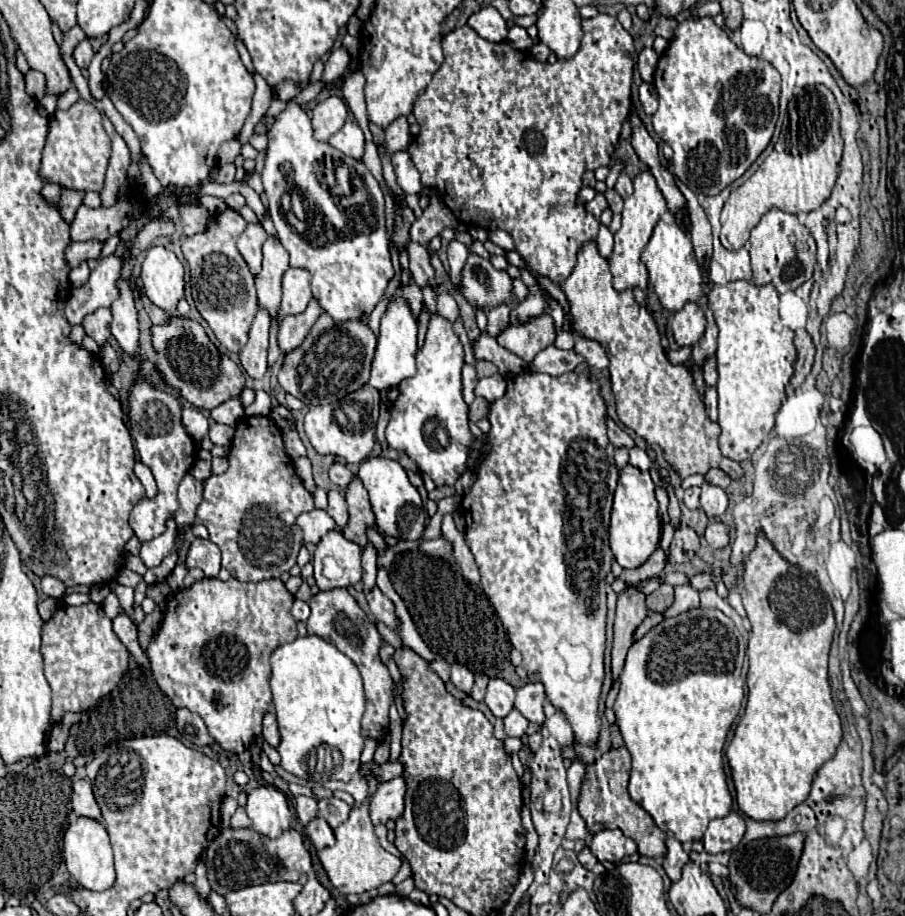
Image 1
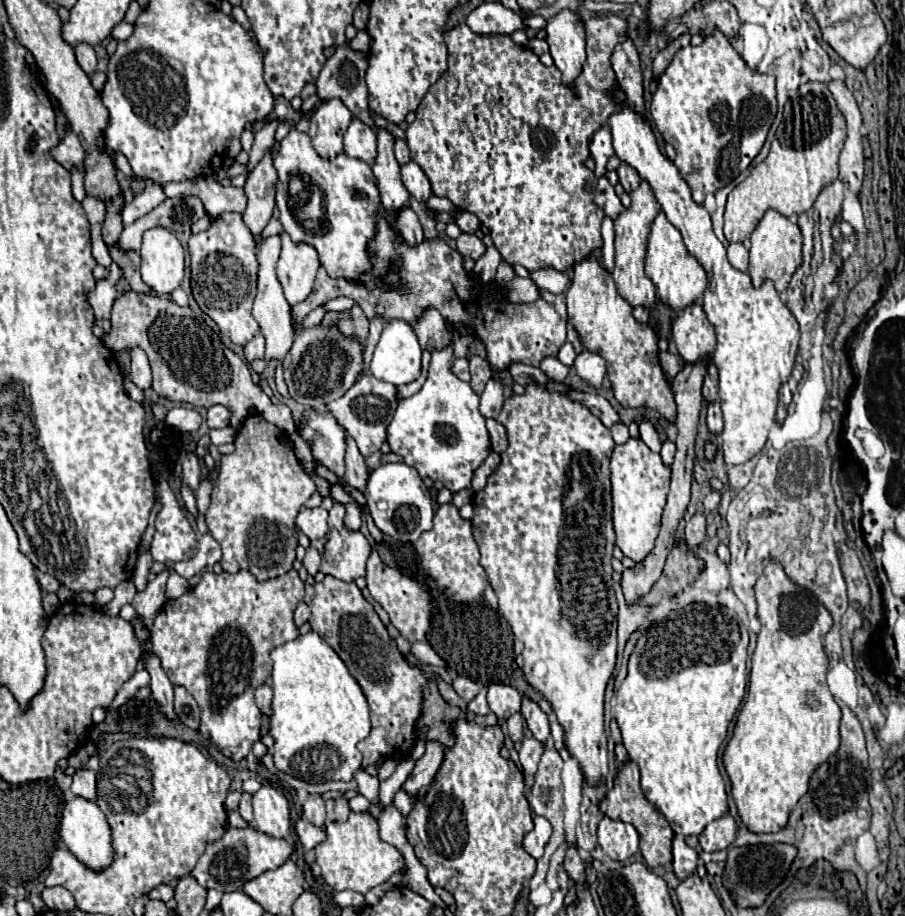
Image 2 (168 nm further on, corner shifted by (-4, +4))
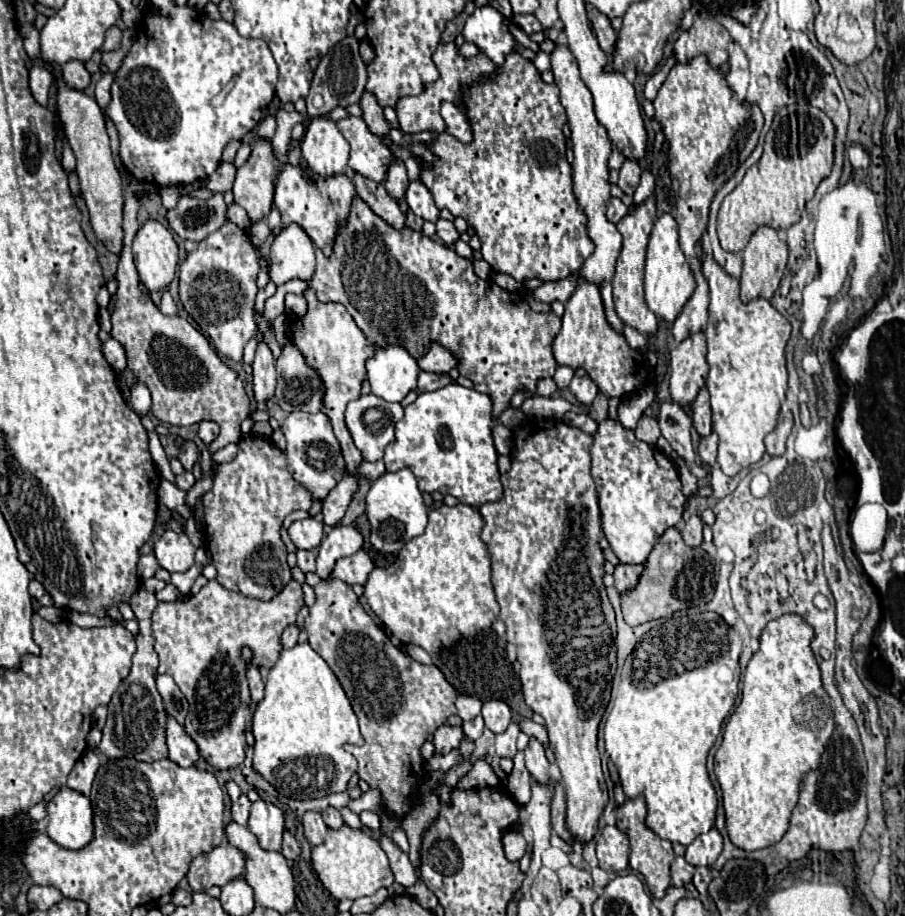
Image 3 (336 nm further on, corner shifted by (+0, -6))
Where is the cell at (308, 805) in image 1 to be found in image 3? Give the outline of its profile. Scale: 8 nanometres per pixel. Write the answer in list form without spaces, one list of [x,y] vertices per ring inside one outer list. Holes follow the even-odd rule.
[[[306,812],[302,816],[302,826],[304,826],[304,836],[310,842],[310,846],[318,846],[324,842],[328,826],[324,824],[320,812]]]

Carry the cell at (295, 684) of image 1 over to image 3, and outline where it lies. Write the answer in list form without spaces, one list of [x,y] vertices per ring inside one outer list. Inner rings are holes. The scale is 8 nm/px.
[[[308,642],[280,652],[266,680],[264,700],[256,708],[252,734],[256,738],[254,770],[280,794],[296,800],[344,792],[358,768],[356,758],[344,750],[344,744],[364,742],[358,718],[336,674]]]

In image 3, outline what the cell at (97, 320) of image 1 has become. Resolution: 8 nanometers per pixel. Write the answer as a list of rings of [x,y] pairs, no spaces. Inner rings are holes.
[[[132,182],[126,188],[124,202],[124,248],[120,252],[116,280],[116,306],[112,312],[112,332],[128,360],[128,368],[144,382],[152,392],[152,414],[166,424],[188,426],[202,420],[214,420],[220,424],[220,436],[209,445],[209,448],[224,448],[230,442],[238,442],[242,437],[240,426],[248,416],[250,398],[246,394],[240,376],[228,368],[210,346],[210,342],[184,318],[162,314],[152,300],[138,288],[140,278],[132,262],[132,240],[138,232],[136,212],[138,200],[134,198],[136,190],[156,190],[154,184]]]

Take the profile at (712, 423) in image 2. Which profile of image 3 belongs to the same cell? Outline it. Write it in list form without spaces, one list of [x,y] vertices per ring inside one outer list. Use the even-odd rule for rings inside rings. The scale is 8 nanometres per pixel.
[[[712,430],[710,436],[702,436],[698,444],[698,454],[704,464],[712,466],[716,462],[716,448],[718,448],[718,434]]]

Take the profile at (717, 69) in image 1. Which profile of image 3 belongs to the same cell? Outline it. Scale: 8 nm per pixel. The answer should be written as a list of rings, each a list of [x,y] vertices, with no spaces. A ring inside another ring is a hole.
[[[704,54],[694,56],[688,62],[674,64],[654,98],[654,110],[654,120],[662,126],[664,142],[668,142],[668,172],[672,176],[676,196],[674,220],[680,228],[680,246],[698,282],[694,296],[688,300],[672,328],[674,340],[680,342],[684,336],[704,330],[708,324],[708,288],[704,276],[700,276],[698,256],[702,252],[700,238],[704,236],[704,228],[708,224],[710,202],[756,148],[764,116],[758,104],[738,102],[734,98],[722,70],[712,66]],[[682,180],[690,182],[690,190],[684,196],[678,194]]]

